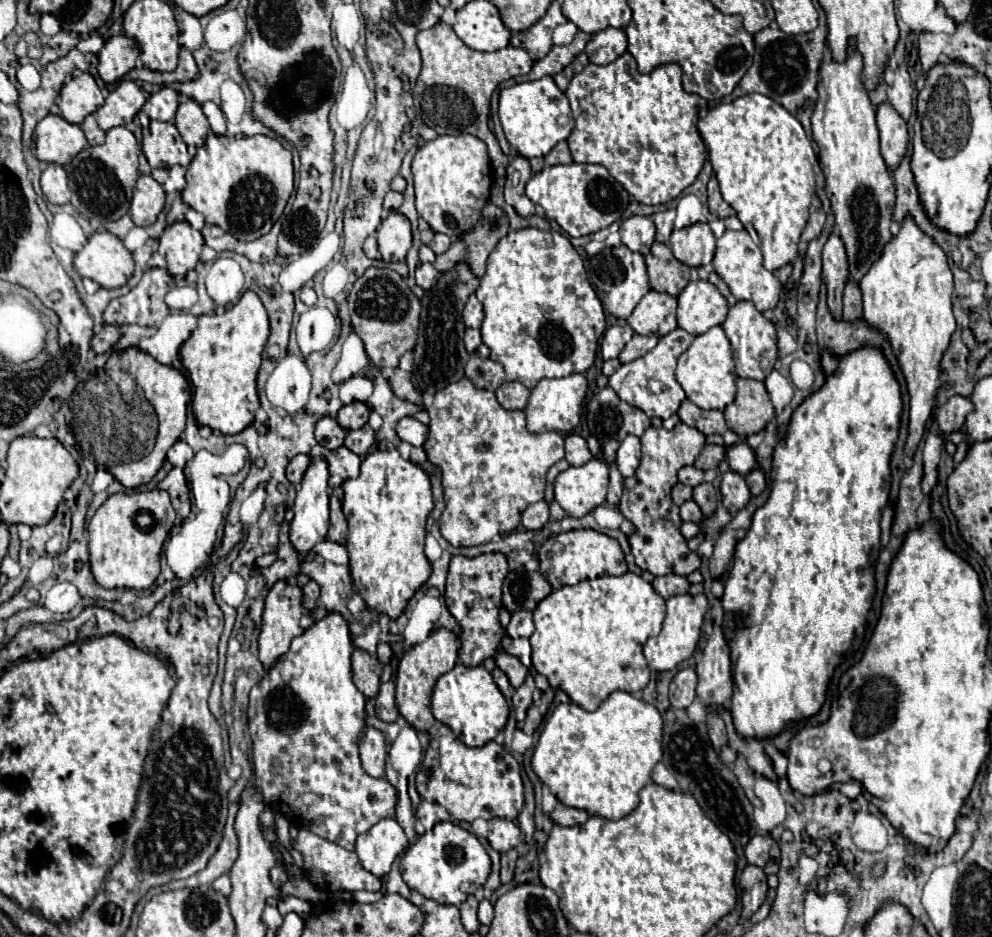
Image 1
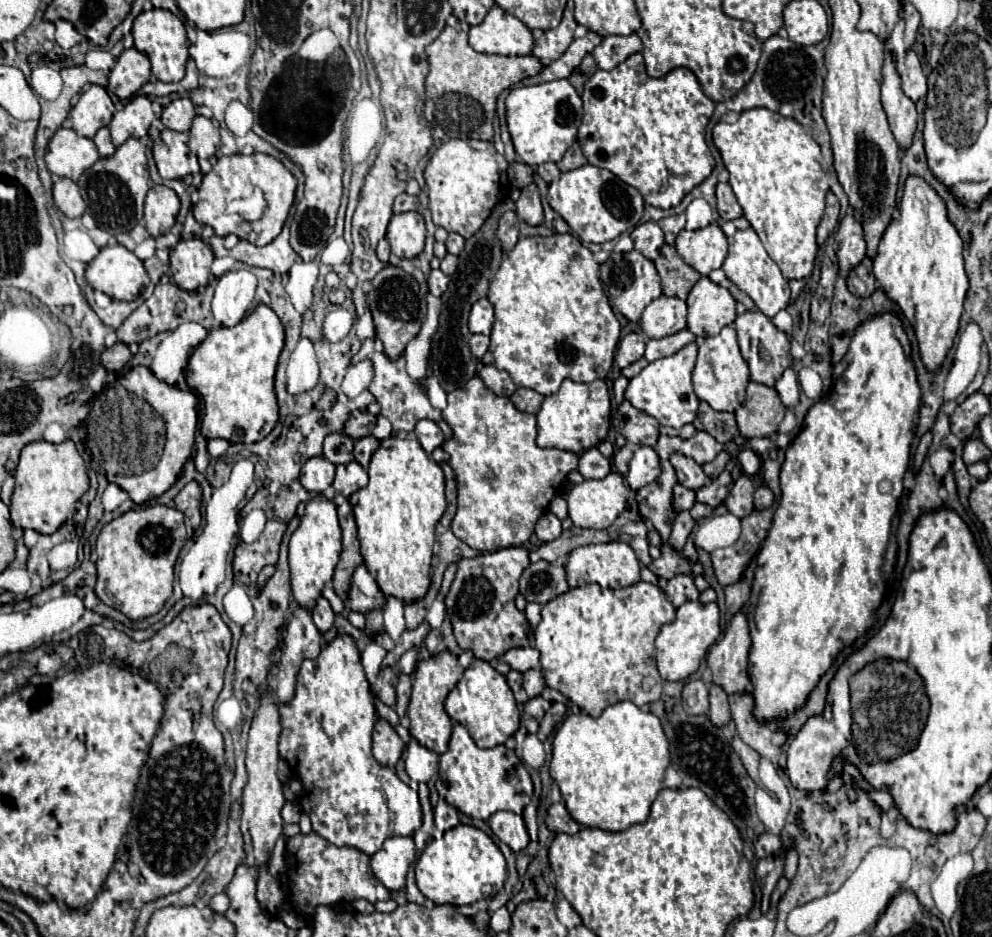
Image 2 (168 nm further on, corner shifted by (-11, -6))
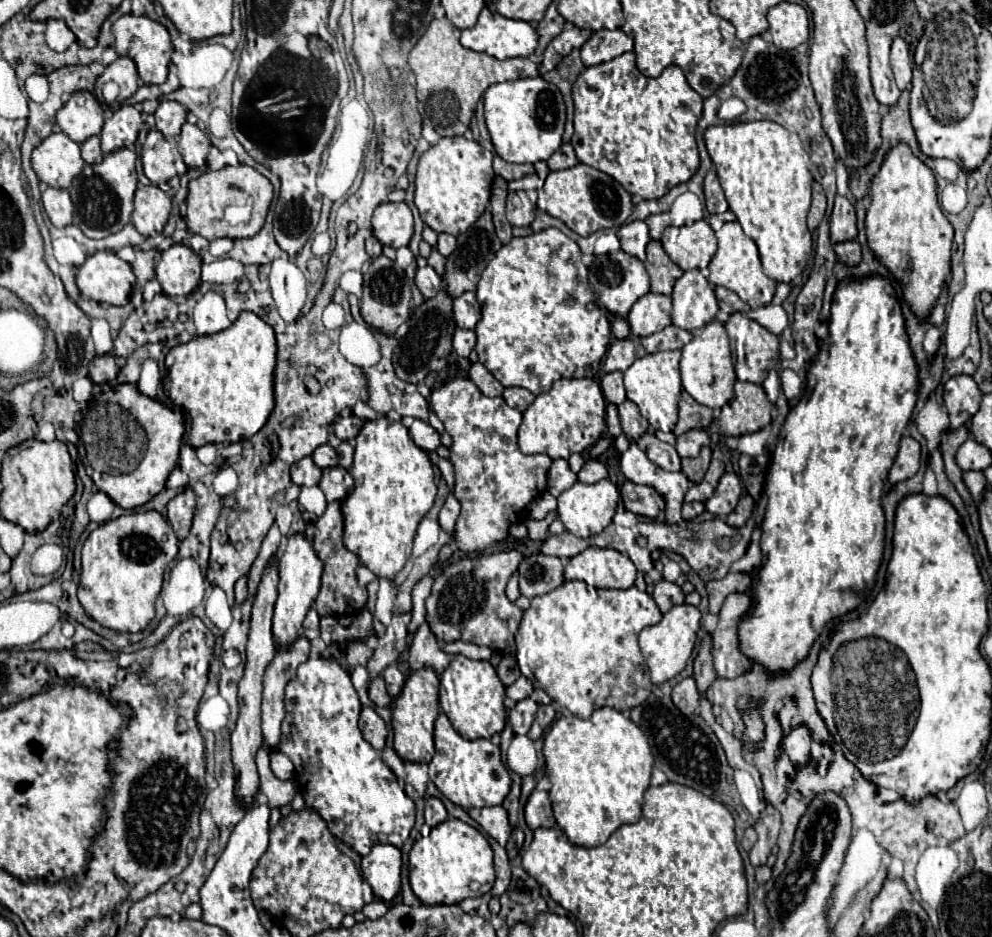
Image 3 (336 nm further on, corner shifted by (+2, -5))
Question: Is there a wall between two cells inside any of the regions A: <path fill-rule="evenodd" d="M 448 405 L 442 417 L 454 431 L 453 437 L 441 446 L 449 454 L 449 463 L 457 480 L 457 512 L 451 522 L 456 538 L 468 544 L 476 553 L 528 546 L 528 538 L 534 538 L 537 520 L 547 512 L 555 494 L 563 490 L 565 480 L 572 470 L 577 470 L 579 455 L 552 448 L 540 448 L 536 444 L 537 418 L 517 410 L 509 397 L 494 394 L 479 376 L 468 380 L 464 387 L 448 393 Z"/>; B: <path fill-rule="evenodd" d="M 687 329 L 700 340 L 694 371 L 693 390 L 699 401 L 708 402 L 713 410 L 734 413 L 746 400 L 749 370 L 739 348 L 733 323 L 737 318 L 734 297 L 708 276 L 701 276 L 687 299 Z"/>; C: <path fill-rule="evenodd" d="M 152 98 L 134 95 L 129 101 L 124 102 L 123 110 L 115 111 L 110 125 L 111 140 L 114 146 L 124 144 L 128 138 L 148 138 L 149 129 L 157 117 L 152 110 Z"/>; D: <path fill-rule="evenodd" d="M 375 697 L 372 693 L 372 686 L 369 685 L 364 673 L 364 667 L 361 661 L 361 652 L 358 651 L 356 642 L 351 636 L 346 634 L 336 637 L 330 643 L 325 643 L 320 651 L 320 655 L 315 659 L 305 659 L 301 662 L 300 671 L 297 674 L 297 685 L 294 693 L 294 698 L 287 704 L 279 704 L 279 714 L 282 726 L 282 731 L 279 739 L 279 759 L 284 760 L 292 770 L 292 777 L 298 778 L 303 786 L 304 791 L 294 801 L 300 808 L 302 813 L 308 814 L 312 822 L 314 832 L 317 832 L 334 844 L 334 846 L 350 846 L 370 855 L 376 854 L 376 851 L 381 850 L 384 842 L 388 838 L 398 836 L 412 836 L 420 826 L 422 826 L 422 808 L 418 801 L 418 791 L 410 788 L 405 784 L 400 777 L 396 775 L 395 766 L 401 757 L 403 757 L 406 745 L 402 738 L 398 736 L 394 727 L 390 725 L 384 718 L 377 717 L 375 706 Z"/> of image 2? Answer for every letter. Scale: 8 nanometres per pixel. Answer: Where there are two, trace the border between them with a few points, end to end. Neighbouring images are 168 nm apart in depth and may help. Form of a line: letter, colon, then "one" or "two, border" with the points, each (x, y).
A: one
B: two, border (732, 325), (726, 325), (714, 335), (708, 335), (700, 340)
C: one
D: two, border (377, 717), (373, 723), (371, 735), (372, 755), (384, 765), (394, 769)

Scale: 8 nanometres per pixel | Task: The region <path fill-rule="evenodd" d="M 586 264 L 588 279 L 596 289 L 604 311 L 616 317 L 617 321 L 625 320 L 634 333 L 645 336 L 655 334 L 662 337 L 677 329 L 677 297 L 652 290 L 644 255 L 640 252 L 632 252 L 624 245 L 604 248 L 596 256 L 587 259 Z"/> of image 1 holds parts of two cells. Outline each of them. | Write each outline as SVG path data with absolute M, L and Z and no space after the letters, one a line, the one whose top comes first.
M624 245L604 248L596 256L587 259L586 264L588 279L592 283L592 287L596 289L597 297L603 305L604 311L616 317L617 321L629 318L641 298L652 290L648 281L644 255L641 255L640 252L632 252Z
M649 290L625 322L629 323L634 333L645 336L651 334L659 337L666 336L678 327L677 308L677 297Z

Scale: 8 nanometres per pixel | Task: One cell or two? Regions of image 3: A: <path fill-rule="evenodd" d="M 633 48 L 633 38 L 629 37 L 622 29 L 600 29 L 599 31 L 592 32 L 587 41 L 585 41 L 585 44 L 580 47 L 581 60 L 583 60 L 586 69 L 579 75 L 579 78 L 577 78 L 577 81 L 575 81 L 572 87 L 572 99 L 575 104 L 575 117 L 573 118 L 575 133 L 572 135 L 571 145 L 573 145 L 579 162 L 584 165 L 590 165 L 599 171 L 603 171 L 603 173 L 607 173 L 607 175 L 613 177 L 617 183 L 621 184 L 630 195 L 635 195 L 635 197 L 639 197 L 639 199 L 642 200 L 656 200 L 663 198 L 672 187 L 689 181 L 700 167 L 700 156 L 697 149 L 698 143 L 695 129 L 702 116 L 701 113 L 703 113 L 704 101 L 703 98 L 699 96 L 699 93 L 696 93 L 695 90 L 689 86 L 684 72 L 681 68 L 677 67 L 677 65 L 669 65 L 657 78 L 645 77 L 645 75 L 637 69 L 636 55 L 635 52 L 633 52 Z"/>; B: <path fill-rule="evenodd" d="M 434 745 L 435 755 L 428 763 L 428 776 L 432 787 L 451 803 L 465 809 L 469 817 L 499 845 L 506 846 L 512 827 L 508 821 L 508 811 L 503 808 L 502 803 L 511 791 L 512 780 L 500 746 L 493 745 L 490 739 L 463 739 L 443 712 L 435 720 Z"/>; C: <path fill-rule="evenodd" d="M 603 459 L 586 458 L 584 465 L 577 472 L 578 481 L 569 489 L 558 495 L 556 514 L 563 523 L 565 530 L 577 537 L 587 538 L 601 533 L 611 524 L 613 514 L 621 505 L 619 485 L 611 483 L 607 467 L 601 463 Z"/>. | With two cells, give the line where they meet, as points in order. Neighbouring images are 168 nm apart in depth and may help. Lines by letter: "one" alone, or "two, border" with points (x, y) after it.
A: two, border (632, 51), (622, 52), (609, 60), (599, 64), (592, 64), (586, 68)
B: two, border (501, 806), (474, 807), (467, 811)
C: two, border (609, 477), (601, 478), (592, 483), (578, 480)

